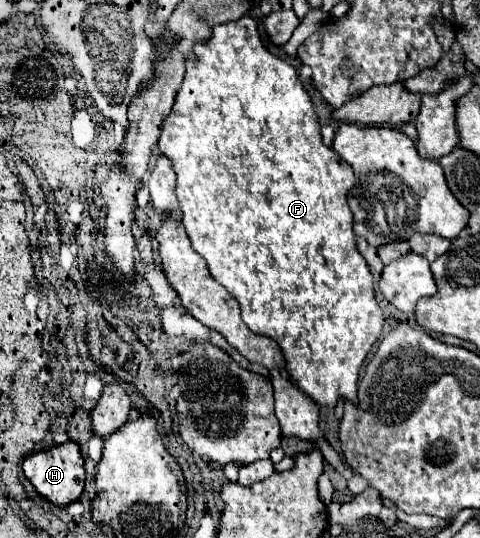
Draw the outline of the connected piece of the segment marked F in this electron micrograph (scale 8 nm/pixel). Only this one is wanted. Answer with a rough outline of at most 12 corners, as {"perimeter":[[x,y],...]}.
{"perimeter":[[252,17],[158,149],[192,247],[318,405],[382,333],[352,167]]}

